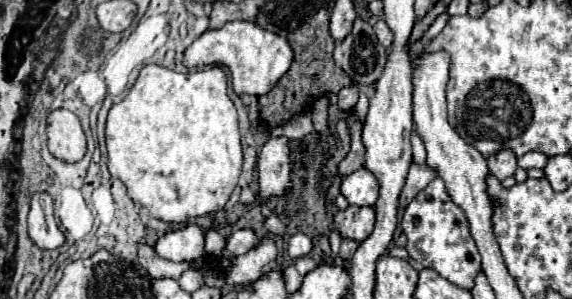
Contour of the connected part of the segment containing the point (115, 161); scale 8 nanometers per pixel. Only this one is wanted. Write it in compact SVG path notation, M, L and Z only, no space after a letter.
M148 64L140 70L130 92L112 104L106 120L108 170L114 178L122 180L128 196L140 206L146 206L154 218L186 222L194 216L214 214L224 208L234 190L242 170L242 145L238 114L228 98L226 82L226 74L218 66L180 74L164 66Z

